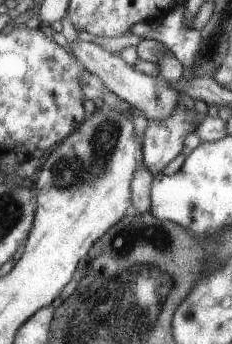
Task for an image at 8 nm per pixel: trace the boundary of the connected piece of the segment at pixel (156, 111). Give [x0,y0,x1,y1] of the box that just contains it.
[68,38,178,120]

